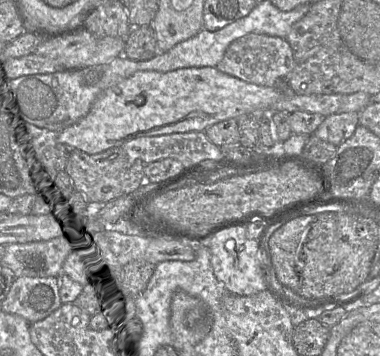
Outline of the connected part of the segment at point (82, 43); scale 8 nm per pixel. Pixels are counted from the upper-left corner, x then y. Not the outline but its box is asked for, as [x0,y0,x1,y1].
[36,31,125,69]

